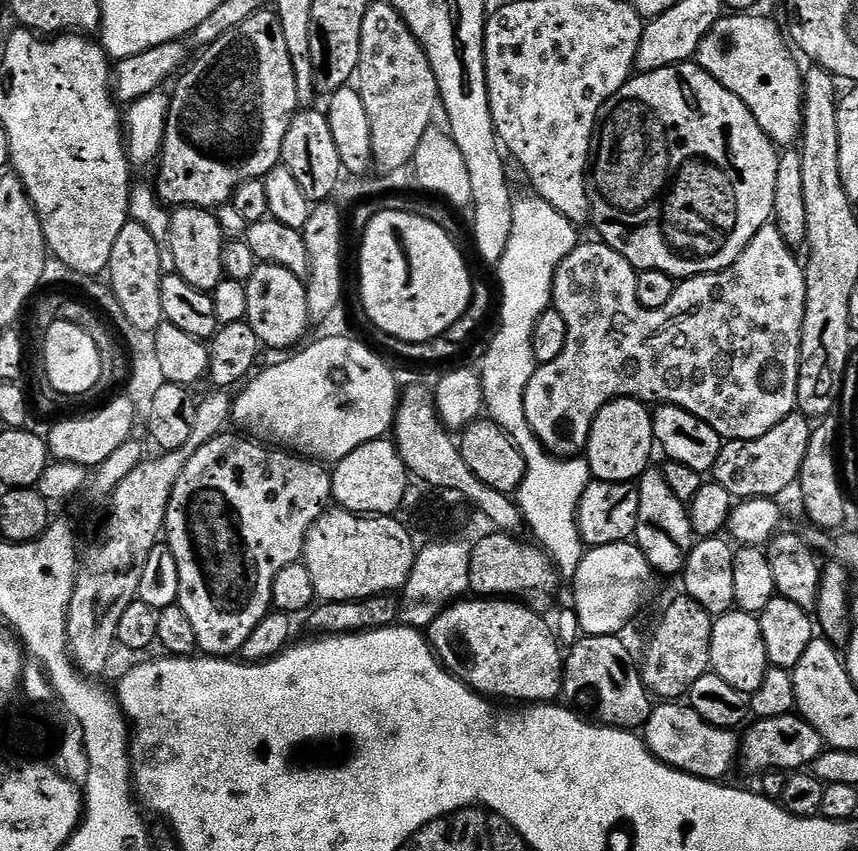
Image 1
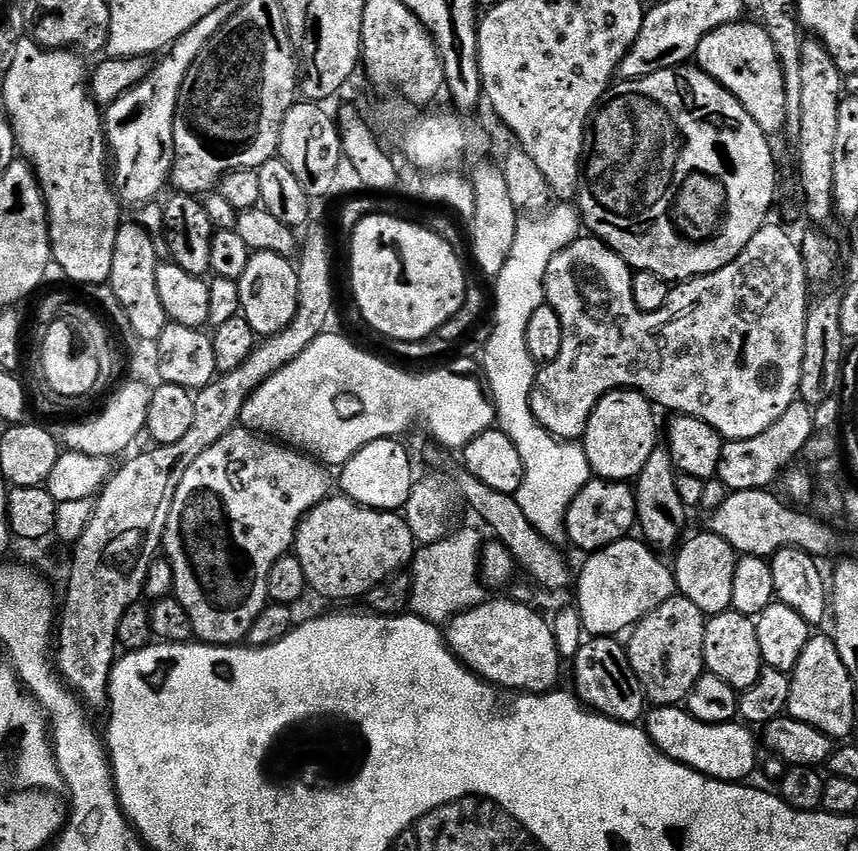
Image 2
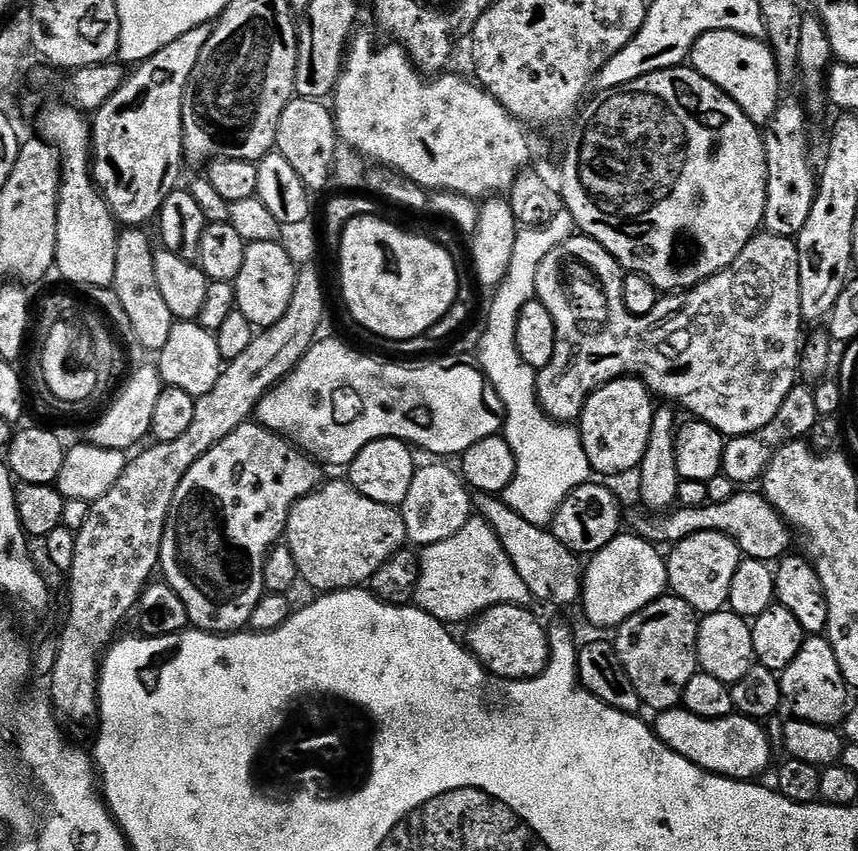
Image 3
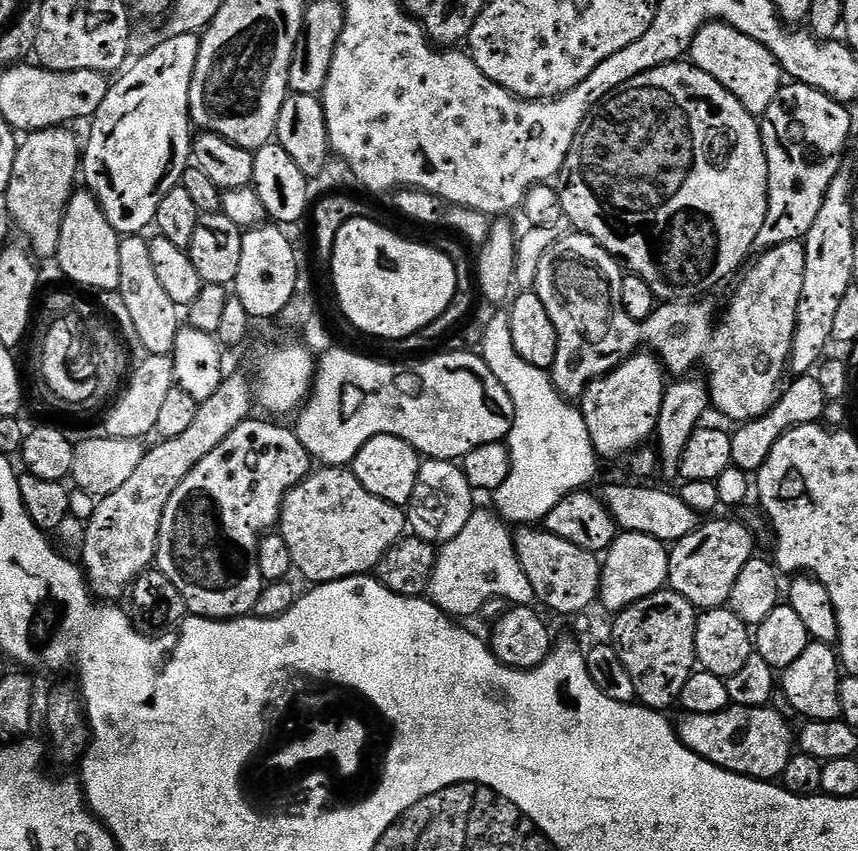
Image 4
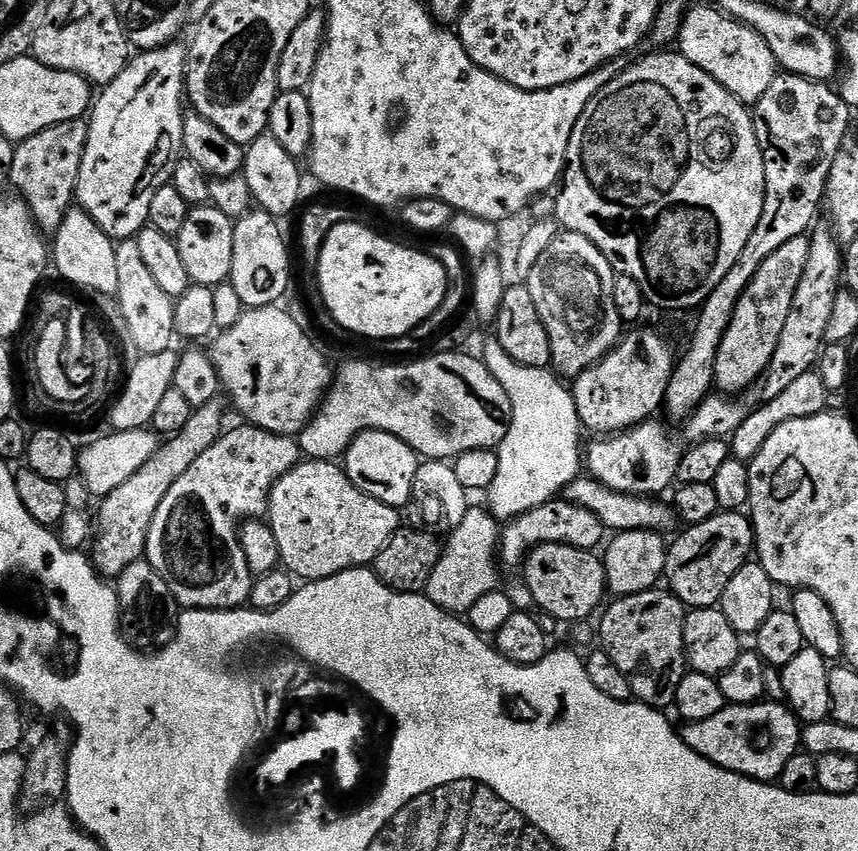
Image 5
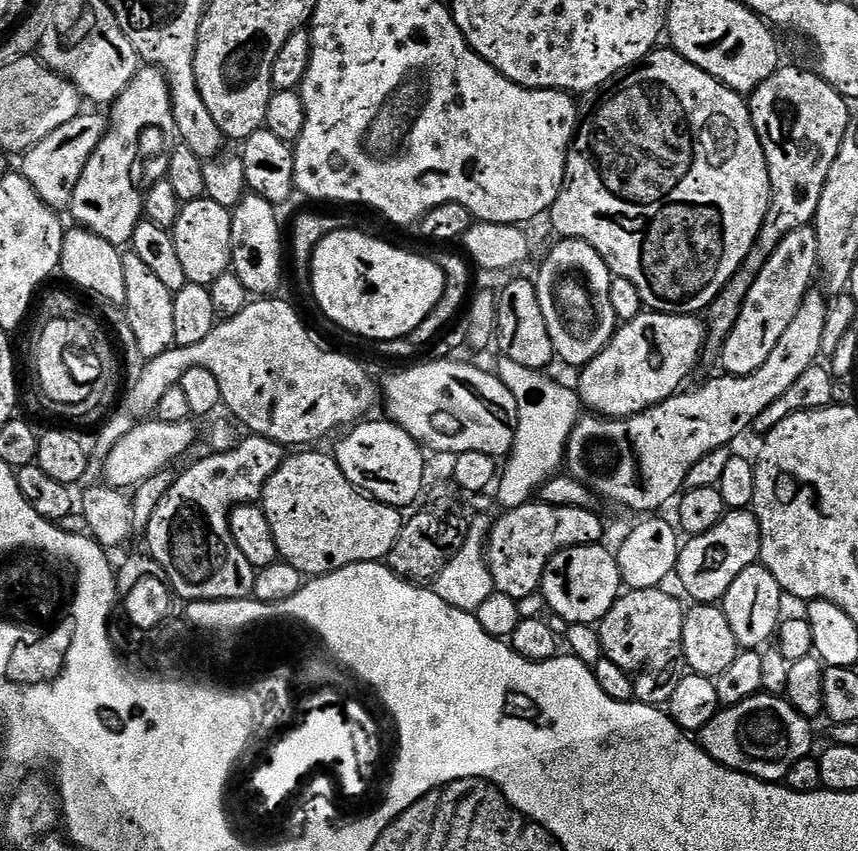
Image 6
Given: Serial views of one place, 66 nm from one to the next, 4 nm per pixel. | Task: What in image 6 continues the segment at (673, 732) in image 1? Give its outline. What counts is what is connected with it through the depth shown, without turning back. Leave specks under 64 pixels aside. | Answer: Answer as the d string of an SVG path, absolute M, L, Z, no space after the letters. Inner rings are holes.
M765 692L757 693L745 702L729 705L721 709L710 722L700 731L700 744L705 752L715 761L736 772L746 773L768 783L783 781L787 772L800 759L811 755L812 732L809 719L791 703L779 695L770 695Z

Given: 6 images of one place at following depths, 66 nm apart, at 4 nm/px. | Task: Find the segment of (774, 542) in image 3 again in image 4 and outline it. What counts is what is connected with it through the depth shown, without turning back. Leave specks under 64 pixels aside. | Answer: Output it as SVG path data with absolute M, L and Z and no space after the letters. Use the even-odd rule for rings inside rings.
M608 484L602 490L599 489L598 495L607 506L608 512L615 518L616 525L621 531L646 534L655 540L663 540L668 546L694 534L694 530L702 523L702 517L694 510L690 510L690 506L686 506L686 502L682 502L682 498L675 491L663 492L660 488L643 488L640 484Z

